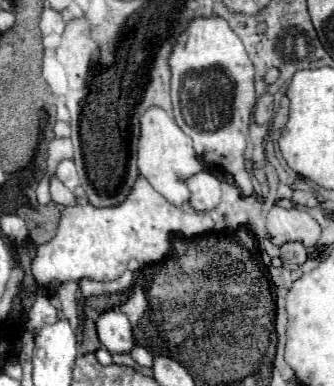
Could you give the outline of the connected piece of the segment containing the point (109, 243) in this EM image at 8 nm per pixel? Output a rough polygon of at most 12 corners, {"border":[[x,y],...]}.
{"border":[[143,176],[119,206],[65,208],[33,280],[111,282],[163,260],[173,234],[215,230]]}

